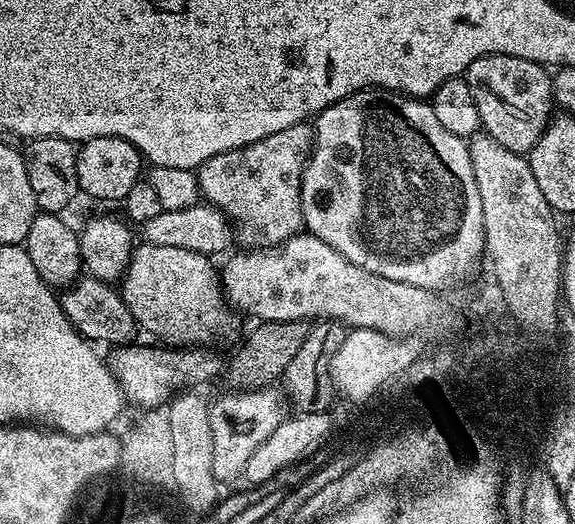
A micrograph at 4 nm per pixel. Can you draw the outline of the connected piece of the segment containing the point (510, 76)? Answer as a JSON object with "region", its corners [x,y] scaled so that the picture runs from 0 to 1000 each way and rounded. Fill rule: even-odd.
{"region":[[[849,103],[833,107],[833,115],[819,115],[805,147],[812,168],[819,168],[826,206],[833,206],[842,254],[868,267],[875,282],[918,296],[965,218],[957,135],[937,118],[910,115],[903,107]]]}

